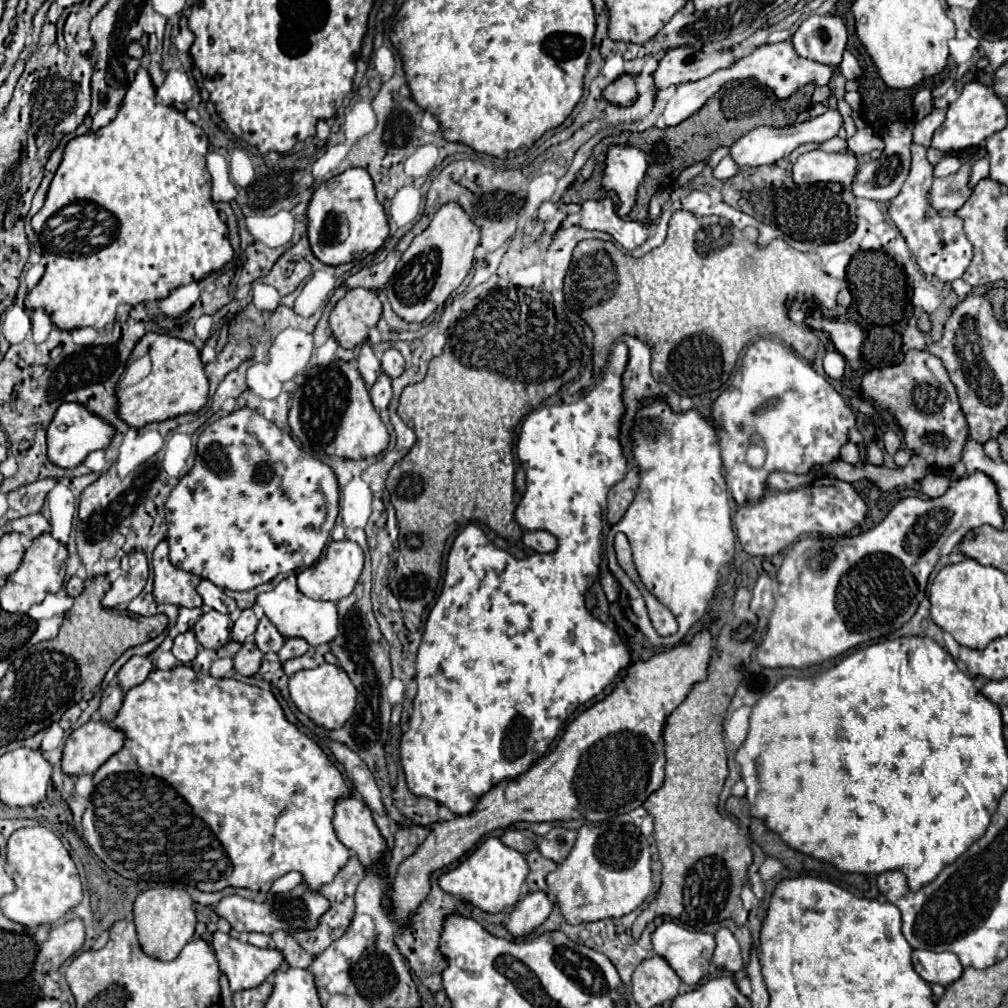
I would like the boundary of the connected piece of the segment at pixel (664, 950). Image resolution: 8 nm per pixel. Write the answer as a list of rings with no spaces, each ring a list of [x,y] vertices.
[[[669,920],[661,923],[653,935],[651,935],[651,945],[653,945],[653,953],[663,957],[669,967],[679,975],[679,979],[687,985],[697,985],[709,969],[709,961],[711,961],[711,953],[715,949],[715,939],[709,933],[703,933],[700,930],[693,929],[689,931],[683,924]]]

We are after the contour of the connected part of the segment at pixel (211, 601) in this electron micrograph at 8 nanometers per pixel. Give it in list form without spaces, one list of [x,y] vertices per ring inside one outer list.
[[[201,579],[199,587],[197,587],[197,593],[201,595],[201,599],[203,599],[203,603],[205,603],[207,607],[211,607],[211,609],[215,609],[215,611],[219,611],[219,613],[229,615],[229,613],[233,613],[233,611],[237,609],[235,601],[233,601],[231,597],[227,597],[227,595],[223,593],[223,589],[219,589],[217,585],[213,585],[213,583],[207,581],[207,579]]]

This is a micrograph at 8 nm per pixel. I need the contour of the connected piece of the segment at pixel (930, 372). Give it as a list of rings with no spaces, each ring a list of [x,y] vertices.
[[[909,351],[903,363],[883,369],[871,369],[861,381],[865,395],[875,399],[883,409],[889,409],[903,429],[903,439],[907,449],[923,457],[933,469],[947,471],[957,461],[965,443],[959,443],[957,437],[961,427],[965,427],[965,417],[959,405],[955,385],[951,383],[943,363],[929,351]]]

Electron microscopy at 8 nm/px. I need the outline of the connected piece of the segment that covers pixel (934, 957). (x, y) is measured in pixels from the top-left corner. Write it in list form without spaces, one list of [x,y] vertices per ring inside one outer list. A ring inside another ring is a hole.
[[[915,949],[913,951],[913,967],[927,983],[939,983],[939,985],[951,985],[963,973],[961,963],[949,951],[933,953],[933,951]]]

